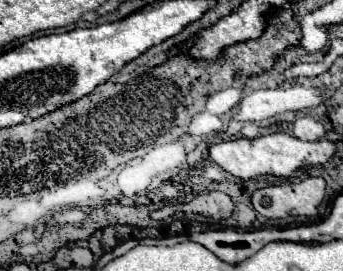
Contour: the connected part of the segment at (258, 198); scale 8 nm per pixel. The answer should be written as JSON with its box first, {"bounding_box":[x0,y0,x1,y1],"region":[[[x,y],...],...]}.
{"bounding_box":[252,178,324,218],"region":[[[306,178],[302,182],[258,188],[252,194],[252,206],[264,218],[314,218],[324,198],[324,186],[324,178]]]}

